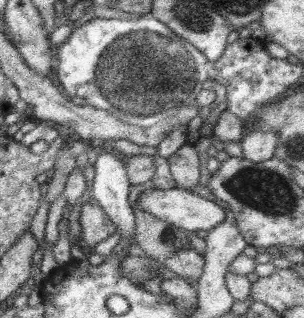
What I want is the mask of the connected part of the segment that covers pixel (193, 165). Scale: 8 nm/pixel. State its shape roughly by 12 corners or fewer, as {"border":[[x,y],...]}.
{"border":[[184,143],[167,158],[180,189],[200,180],[199,153]]}

